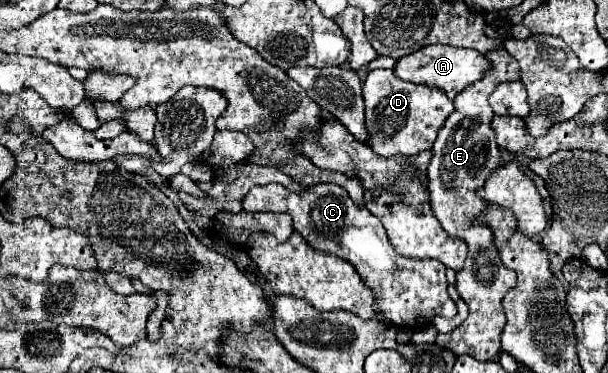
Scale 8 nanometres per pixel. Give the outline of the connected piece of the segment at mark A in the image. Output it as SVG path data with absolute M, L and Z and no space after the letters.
M433 44L433 46L425 46L421 50L417 50L417 52L409 54L409 56L399 58L397 64L393 66L393 72L397 74L397 78L401 78L405 82L441 88L447 94L447 98L453 100L465 86L477 82L489 66L491 66L489 60L483 54L479 54L477 50Z

